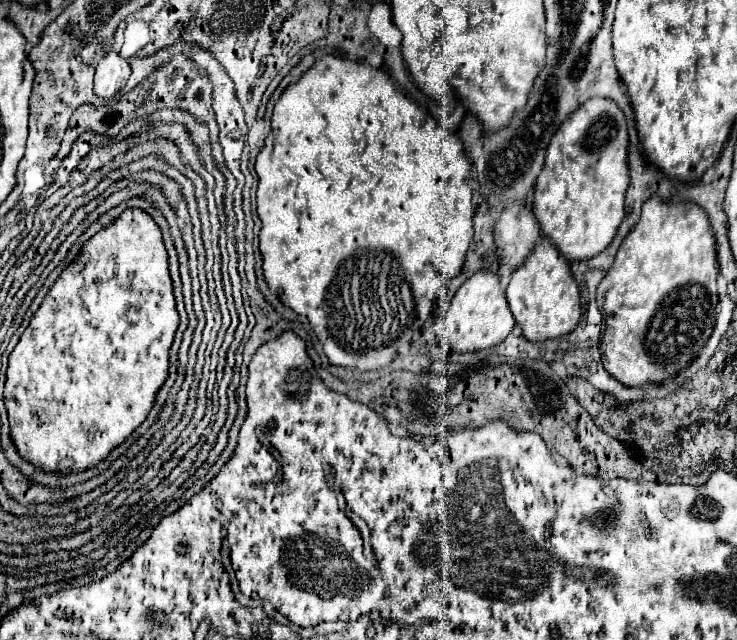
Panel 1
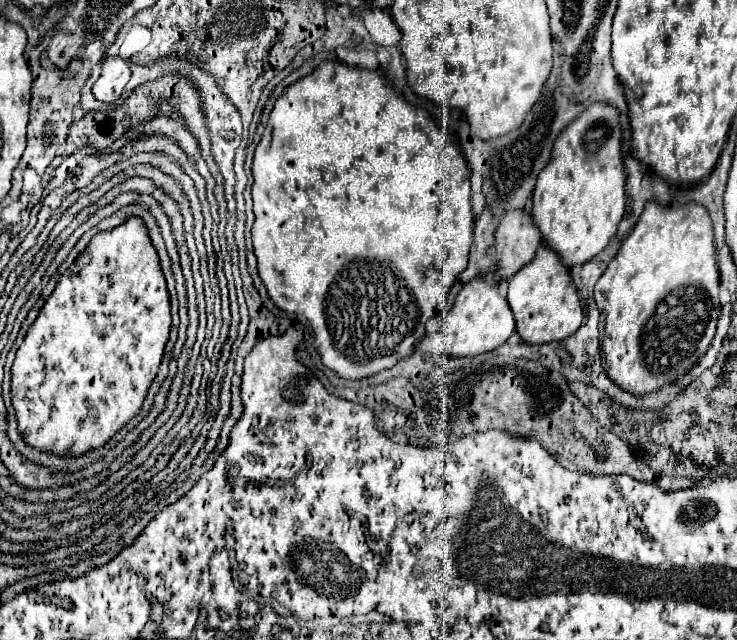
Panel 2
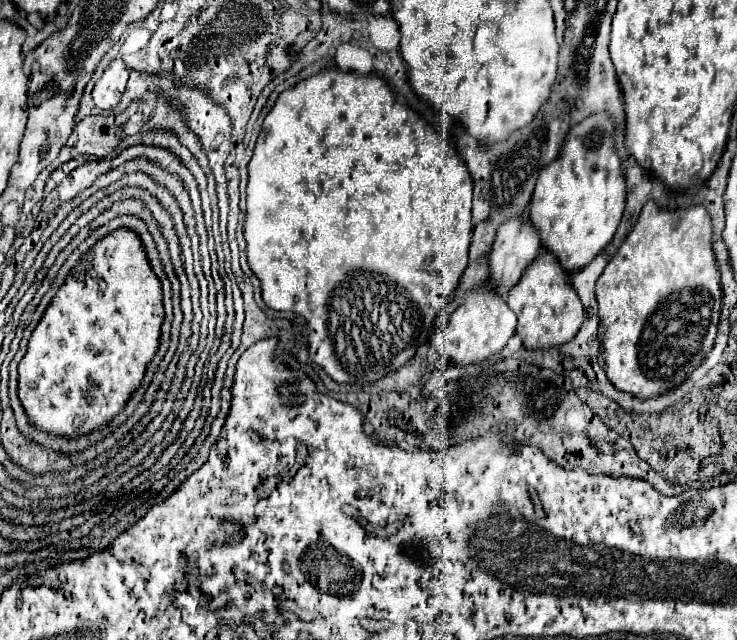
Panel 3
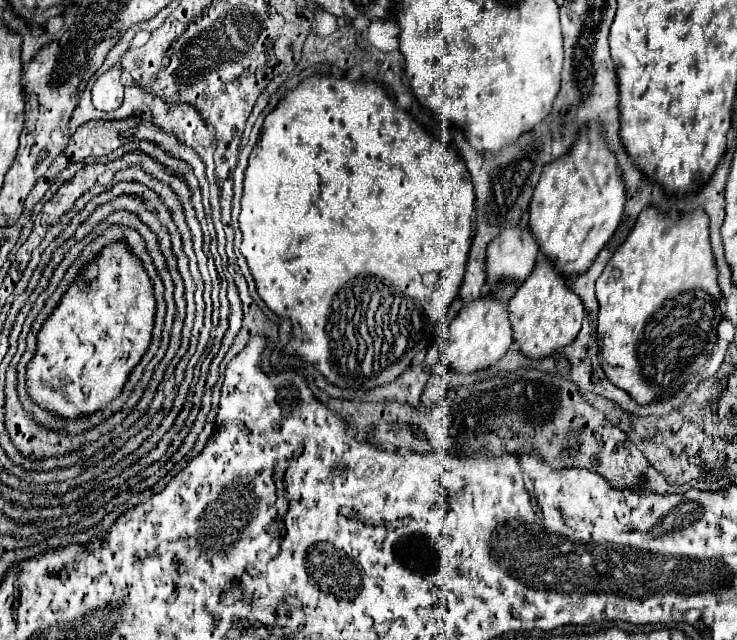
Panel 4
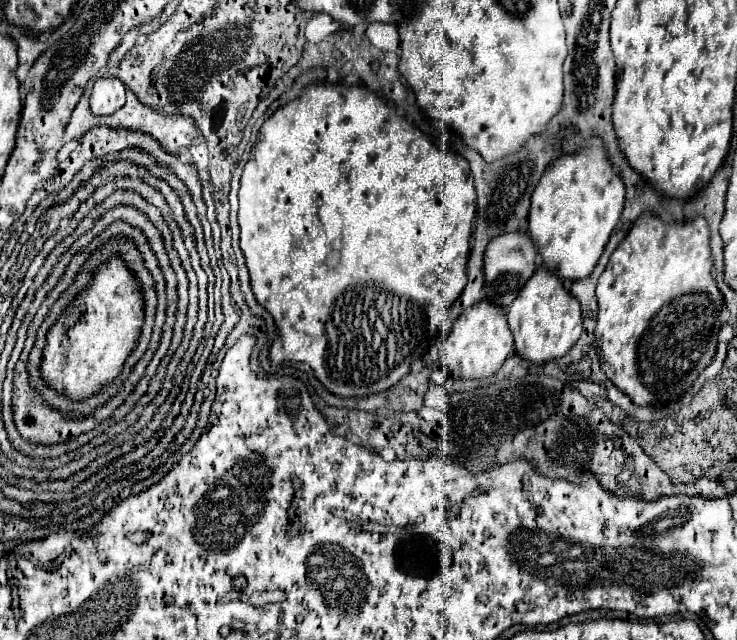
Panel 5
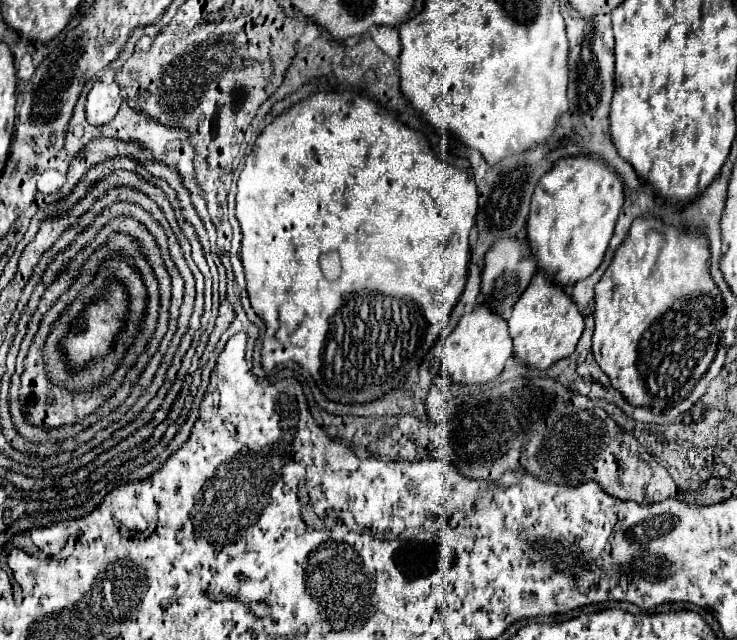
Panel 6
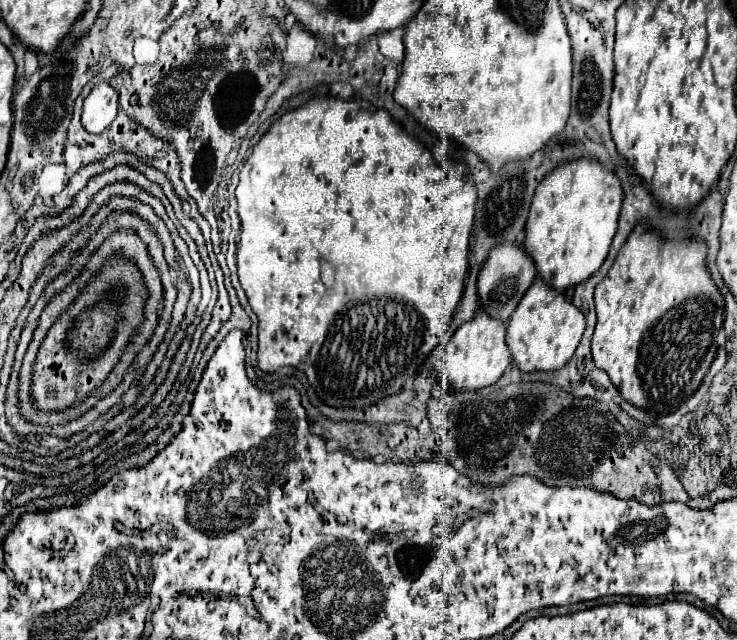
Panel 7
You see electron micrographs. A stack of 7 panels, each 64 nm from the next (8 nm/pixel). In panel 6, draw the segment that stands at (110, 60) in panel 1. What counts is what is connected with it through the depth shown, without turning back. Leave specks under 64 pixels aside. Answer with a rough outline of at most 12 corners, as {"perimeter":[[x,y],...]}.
{"perimeter":[[98,80],[86,98],[86,120],[108,124],[122,104],[114,80]]}

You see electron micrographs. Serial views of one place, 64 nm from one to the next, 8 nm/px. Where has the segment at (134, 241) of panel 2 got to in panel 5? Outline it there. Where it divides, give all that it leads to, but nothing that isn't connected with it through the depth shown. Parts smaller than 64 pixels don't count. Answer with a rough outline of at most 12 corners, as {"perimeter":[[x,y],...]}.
{"perimeter":[[120,258],[48,332],[46,384],[88,398],[136,346],[142,290]]}

